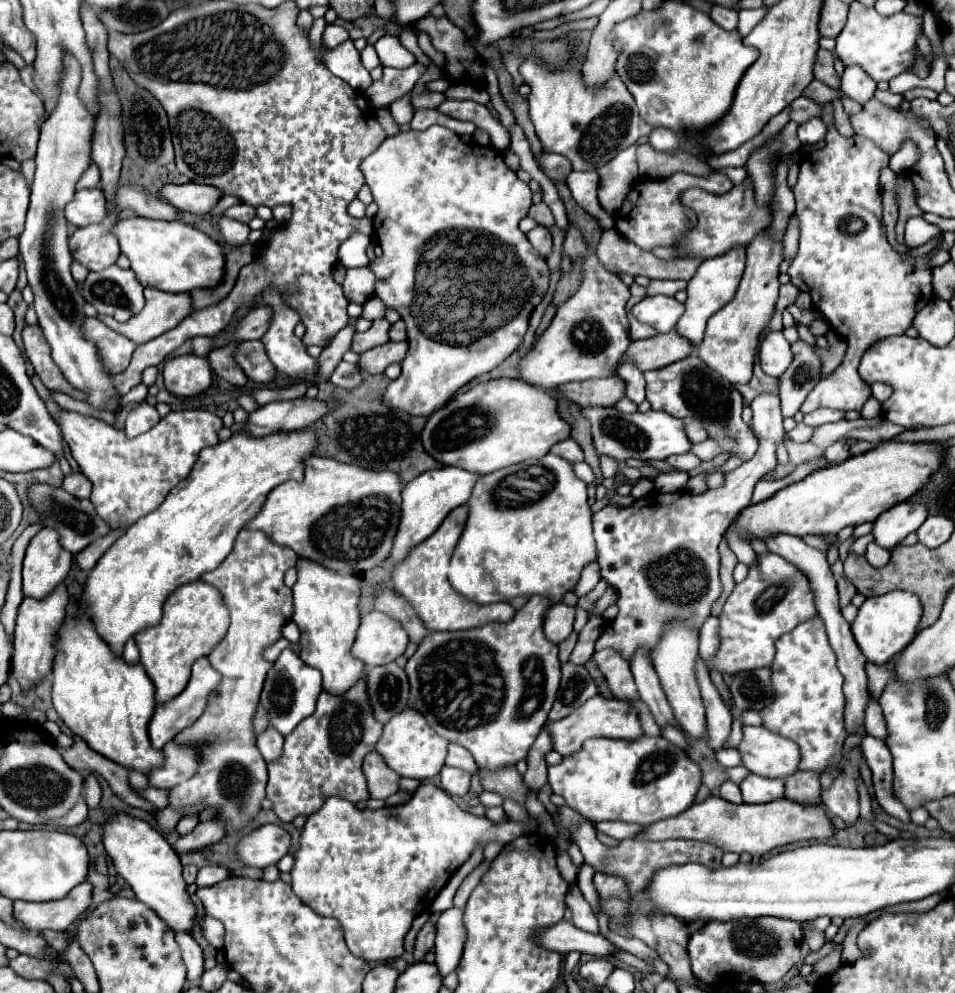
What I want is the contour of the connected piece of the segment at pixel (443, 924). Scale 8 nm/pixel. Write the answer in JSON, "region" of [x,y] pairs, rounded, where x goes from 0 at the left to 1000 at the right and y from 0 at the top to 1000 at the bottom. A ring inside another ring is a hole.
{"region":[[[467,916],[461,920],[457,931],[457,971],[463,983],[477,977],[484,955],[486,955],[486,931],[484,931],[484,916]]]}

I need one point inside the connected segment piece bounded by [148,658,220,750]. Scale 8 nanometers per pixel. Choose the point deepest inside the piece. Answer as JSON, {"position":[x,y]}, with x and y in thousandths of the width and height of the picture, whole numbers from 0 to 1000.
{"position":[178,723]}

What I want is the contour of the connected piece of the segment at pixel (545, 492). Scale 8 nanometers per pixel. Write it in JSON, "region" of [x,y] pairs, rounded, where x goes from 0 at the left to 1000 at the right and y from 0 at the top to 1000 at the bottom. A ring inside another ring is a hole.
{"region":[[[572,457],[565,463],[551,463],[505,479],[488,508],[490,522],[471,564],[469,584],[480,598],[498,608],[534,606],[542,600],[570,600],[574,612],[578,612],[588,606],[593,596],[601,594],[609,572],[626,562],[614,487],[603,481],[599,467],[586,459]]]}

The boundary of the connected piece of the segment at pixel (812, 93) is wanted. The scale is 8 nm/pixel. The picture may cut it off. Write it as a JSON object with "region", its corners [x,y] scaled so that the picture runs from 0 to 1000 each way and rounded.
{"region":[[[850,81],[850,83],[846,85],[846,89],[842,91],[840,97],[850,99],[852,103],[865,105],[865,103],[873,103],[873,101],[877,101],[875,95],[877,95],[877,93],[875,93],[873,89],[869,89],[869,87],[865,87],[863,83],[859,83],[859,81]]]}

